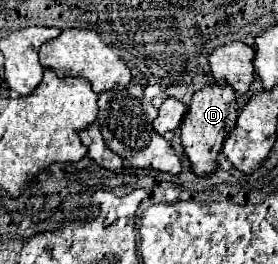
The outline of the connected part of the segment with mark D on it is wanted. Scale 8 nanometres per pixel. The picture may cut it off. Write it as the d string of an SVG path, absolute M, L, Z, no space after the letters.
M213 84L193 94L187 120L183 120L181 124L181 146L191 162L191 170L197 176L209 176L217 170L217 156L229 130L233 130L235 120L237 120L237 100L233 88L229 86L219 88L217 84Z

